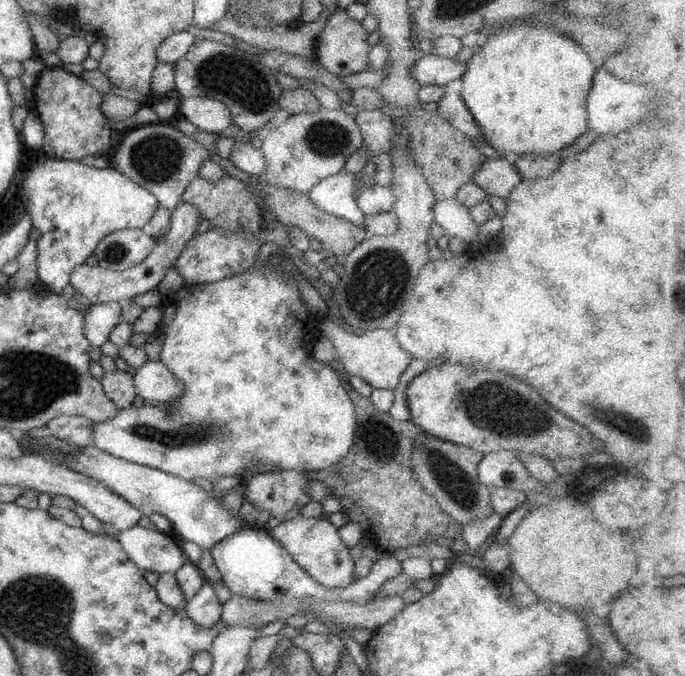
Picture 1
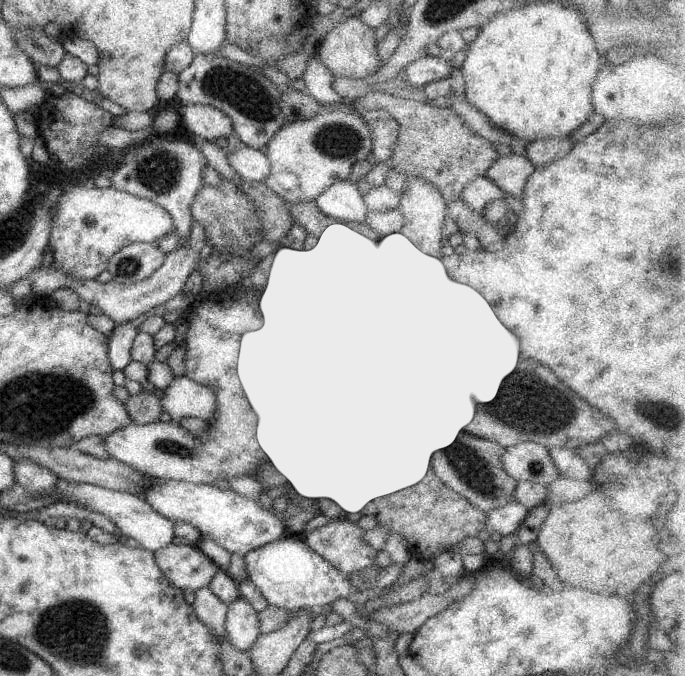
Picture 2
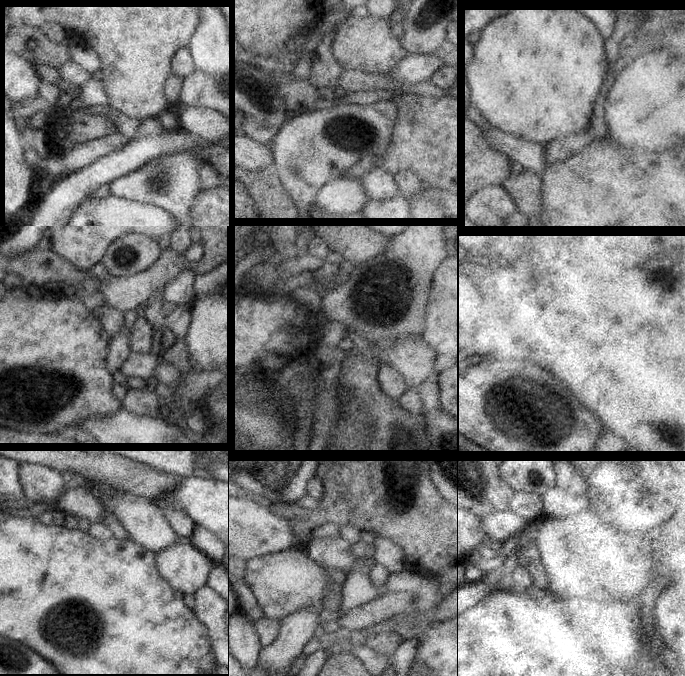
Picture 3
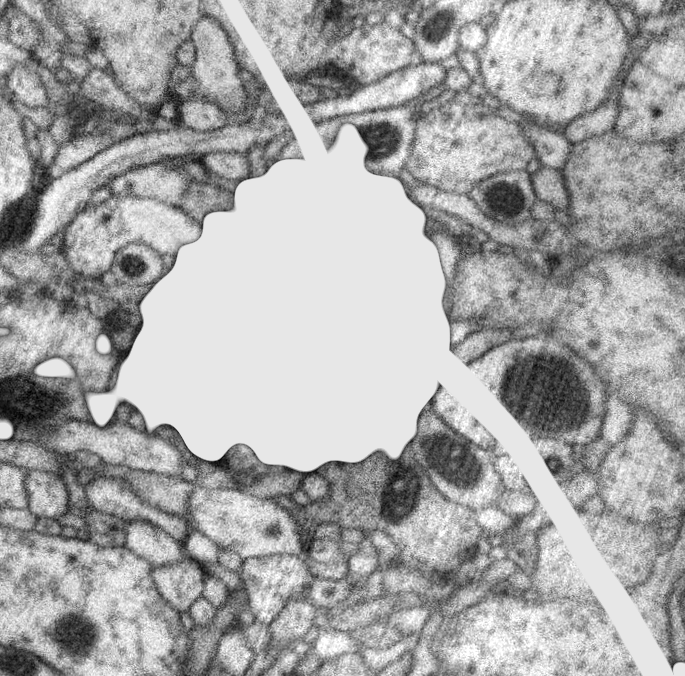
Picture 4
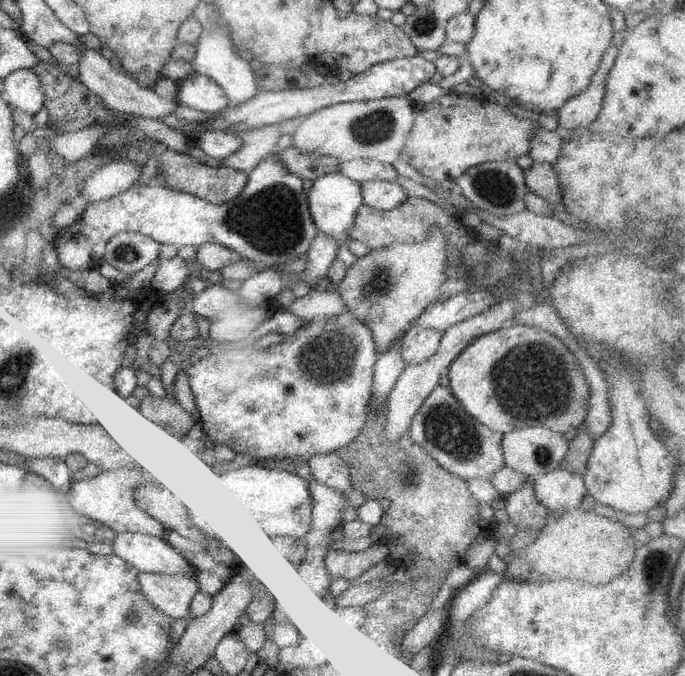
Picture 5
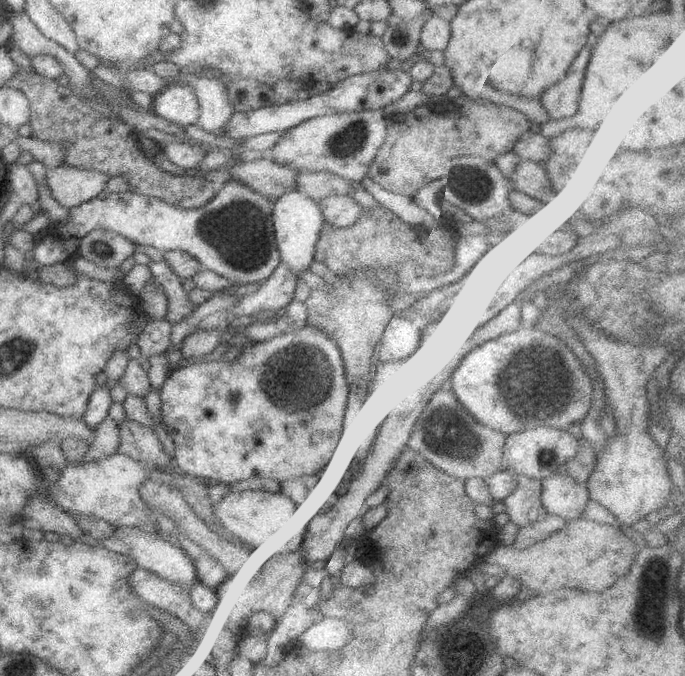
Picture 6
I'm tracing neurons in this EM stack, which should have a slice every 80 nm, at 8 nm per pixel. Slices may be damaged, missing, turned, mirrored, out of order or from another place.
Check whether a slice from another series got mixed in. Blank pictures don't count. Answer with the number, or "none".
none

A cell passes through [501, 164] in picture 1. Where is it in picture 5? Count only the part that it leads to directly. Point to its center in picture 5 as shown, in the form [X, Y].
[540, 179]

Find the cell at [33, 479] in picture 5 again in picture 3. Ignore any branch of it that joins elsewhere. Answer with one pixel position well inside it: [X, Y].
[40, 484]

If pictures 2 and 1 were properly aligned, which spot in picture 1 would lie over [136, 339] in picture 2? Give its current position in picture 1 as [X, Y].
[117, 322]

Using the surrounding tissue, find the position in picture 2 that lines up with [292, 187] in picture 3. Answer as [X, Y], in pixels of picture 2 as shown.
[286, 195]

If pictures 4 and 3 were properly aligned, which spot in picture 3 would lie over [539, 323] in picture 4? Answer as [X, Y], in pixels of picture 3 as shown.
[519, 337]

